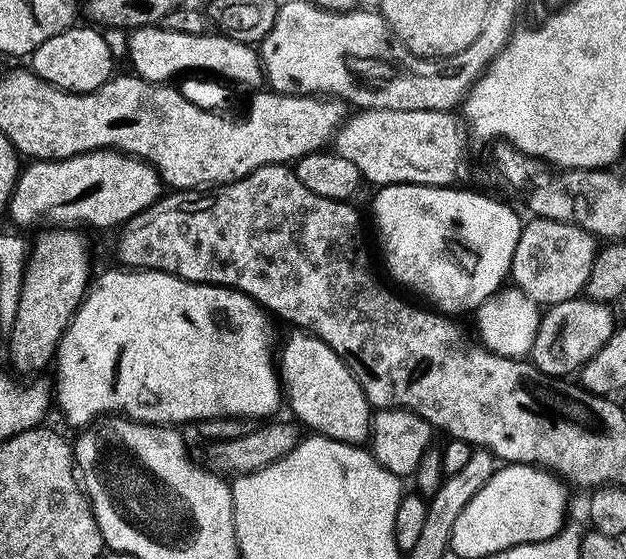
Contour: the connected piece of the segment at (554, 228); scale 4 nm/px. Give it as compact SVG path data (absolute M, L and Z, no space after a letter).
M533 216L531 220L523 222L518 235L518 247L514 247L510 270L511 284L541 307L566 303L581 296L585 292L591 264L594 263L598 250L597 238L568 221L537 216Z

